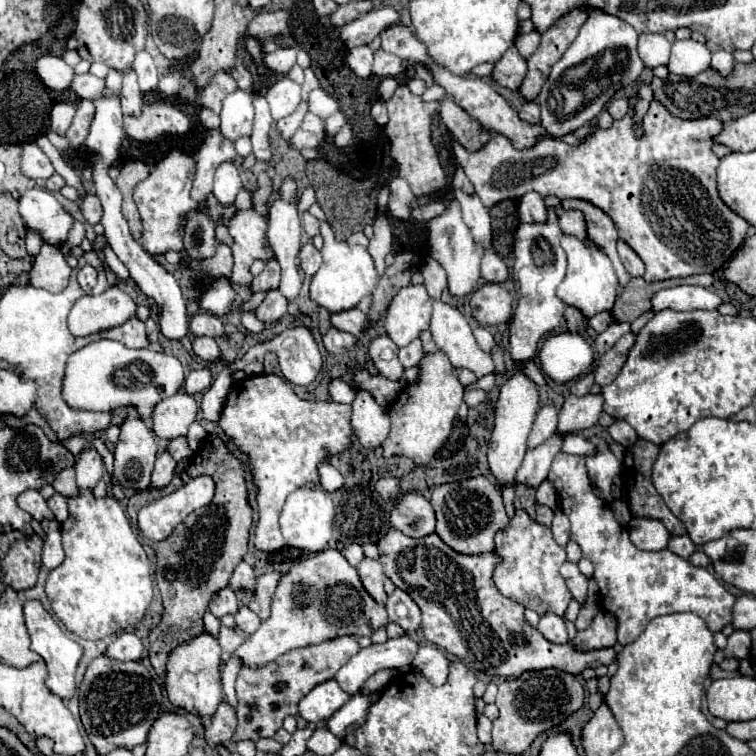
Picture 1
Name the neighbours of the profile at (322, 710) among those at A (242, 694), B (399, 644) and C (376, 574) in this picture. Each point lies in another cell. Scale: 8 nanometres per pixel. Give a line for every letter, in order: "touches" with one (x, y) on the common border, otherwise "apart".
A: touches (309, 691)
B: touches (341, 687)
C: apart

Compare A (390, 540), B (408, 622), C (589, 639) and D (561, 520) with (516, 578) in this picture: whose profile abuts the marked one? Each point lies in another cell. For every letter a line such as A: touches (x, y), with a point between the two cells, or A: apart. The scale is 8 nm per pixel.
A: touches (498, 589)
B: apart
C: apart
D: touches (554, 539)

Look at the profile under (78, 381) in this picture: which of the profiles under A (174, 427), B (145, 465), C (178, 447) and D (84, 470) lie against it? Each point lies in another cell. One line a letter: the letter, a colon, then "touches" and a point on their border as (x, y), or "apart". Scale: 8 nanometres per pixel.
A: touches (160, 401)
B: touches (137, 411)
C: apart
D: apart

